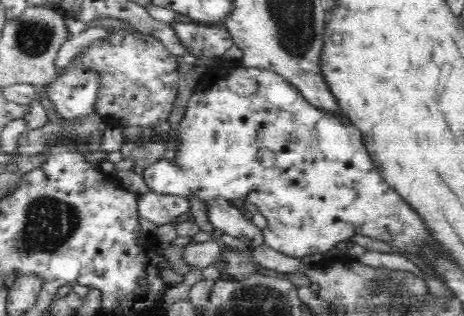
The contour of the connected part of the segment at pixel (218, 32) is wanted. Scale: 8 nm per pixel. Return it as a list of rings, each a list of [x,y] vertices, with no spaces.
[[[198,22],[173,23],[178,42],[186,46],[189,57],[219,57],[228,51],[233,37],[219,26],[198,25]]]

